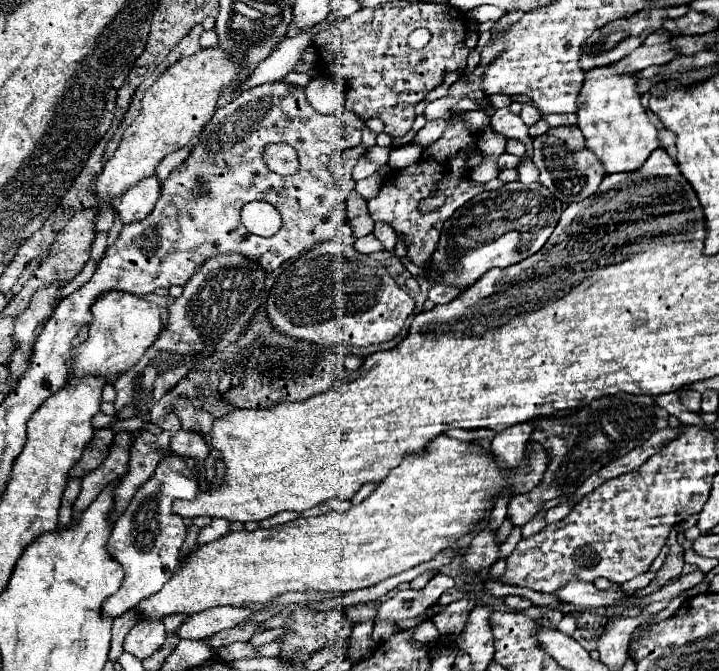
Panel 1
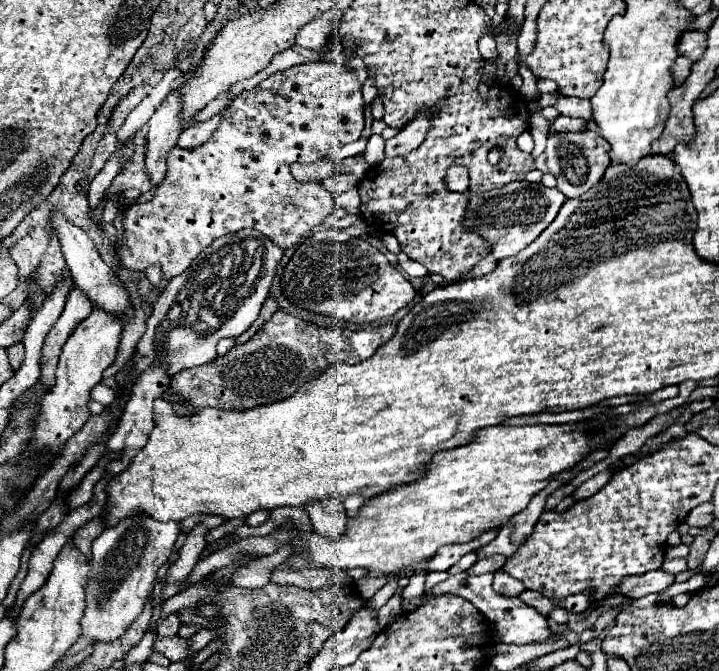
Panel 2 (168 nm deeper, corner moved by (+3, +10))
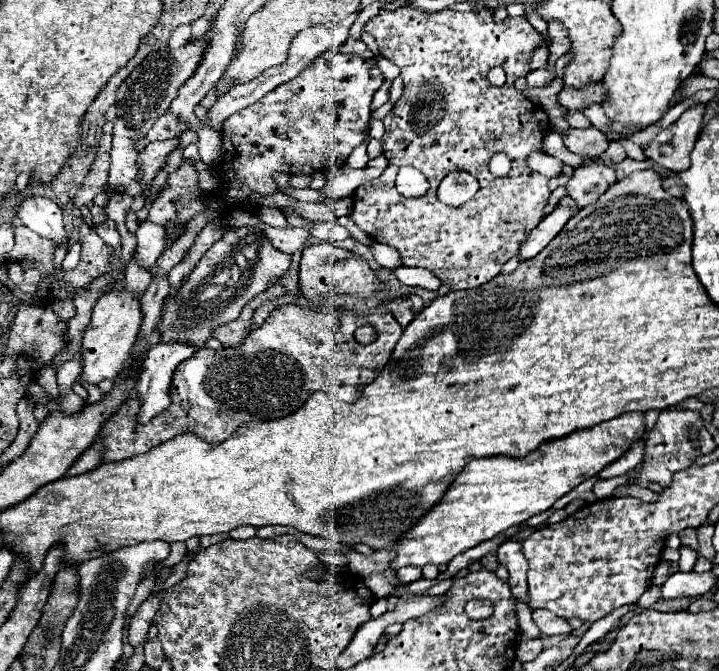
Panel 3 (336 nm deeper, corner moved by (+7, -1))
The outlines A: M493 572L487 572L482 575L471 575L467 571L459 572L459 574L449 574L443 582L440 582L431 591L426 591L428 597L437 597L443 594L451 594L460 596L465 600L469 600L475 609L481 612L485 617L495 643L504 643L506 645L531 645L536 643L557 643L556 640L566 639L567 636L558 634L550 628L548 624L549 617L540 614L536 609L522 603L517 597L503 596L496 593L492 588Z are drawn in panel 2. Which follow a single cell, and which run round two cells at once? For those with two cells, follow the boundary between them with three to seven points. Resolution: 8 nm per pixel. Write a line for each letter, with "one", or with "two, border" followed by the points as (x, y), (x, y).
A: one

